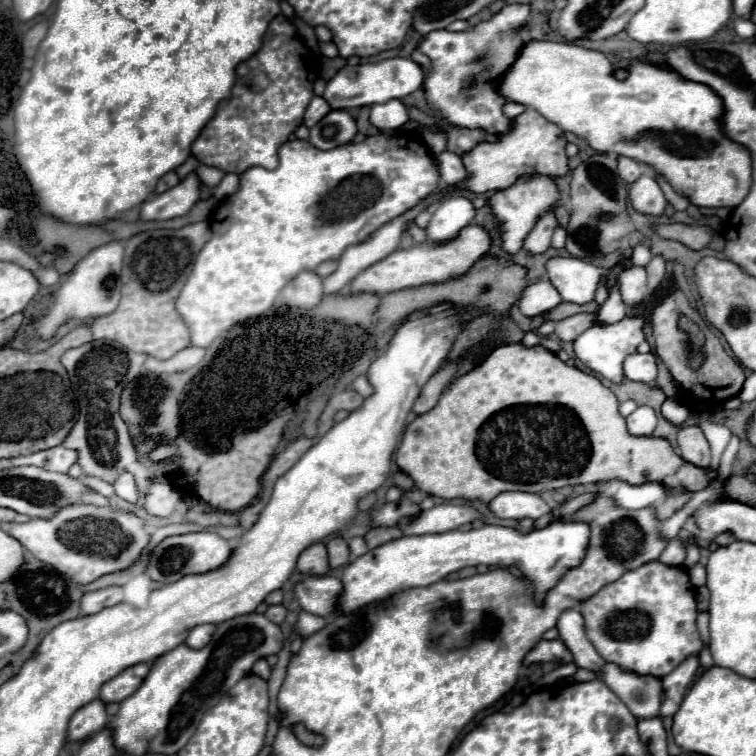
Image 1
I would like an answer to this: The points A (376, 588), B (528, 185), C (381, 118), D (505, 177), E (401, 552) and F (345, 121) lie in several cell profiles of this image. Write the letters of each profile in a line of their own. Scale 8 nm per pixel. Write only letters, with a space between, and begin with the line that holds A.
A E
B
C
D
F

